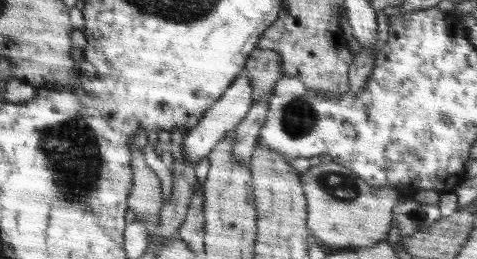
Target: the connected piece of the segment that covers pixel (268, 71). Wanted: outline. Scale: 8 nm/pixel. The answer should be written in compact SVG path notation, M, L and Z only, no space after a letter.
M256 49L249 55L245 70L252 84L253 103L270 95L281 78L281 57L277 51Z

